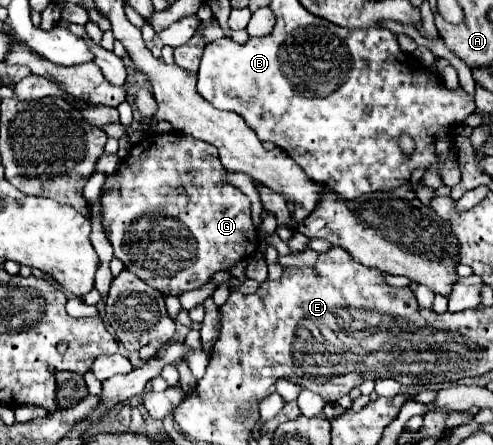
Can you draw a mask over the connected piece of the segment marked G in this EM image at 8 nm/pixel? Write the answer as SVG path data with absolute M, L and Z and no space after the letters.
M170 132L170 134L150 134L150 136L144 136L140 140L140 144L132 146L132 150L122 160L120 168L116 170L116 174L106 178L106 182L102 186L102 196L100 196L102 198L102 226L104 226L104 232L106 232L112 248L114 248L114 256L118 260L122 260L122 264L126 266L128 272L132 272L134 276L138 276L148 286L152 286L158 292L162 292L164 296L180 296L180 294L184 294L188 290L202 288L204 284L208 284L208 280L216 272L232 270L232 266L236 266L240 260L252 256L256 252L256 246L258 246L258 234L256 234L256 228L254 228L252 218L250 218L250 200L236 186L226 184L224 182L224 174L226 174L226 168L220 164L216 148L212 144L208 144L208 142L200 142L200 140L196 140L192 136L184 136L180 132L178 134Z

